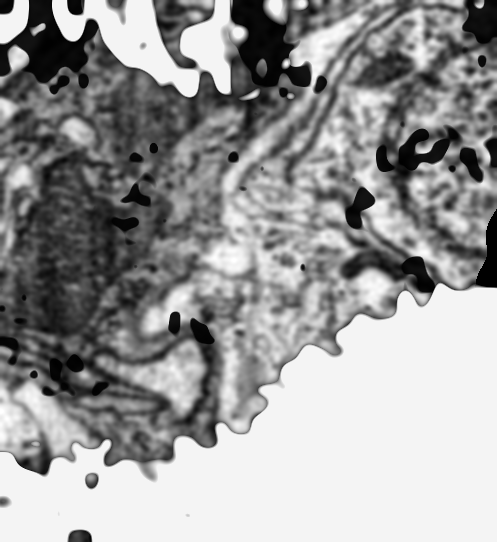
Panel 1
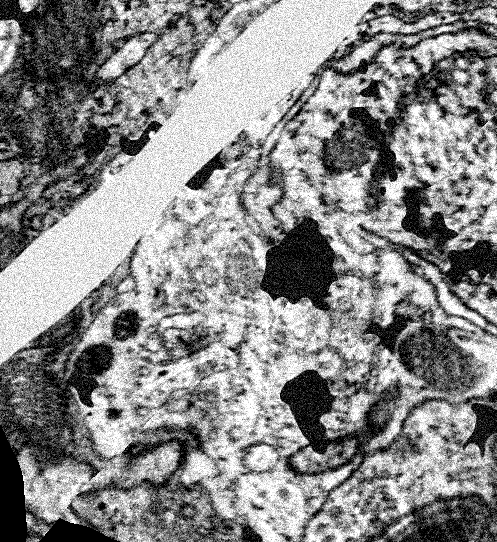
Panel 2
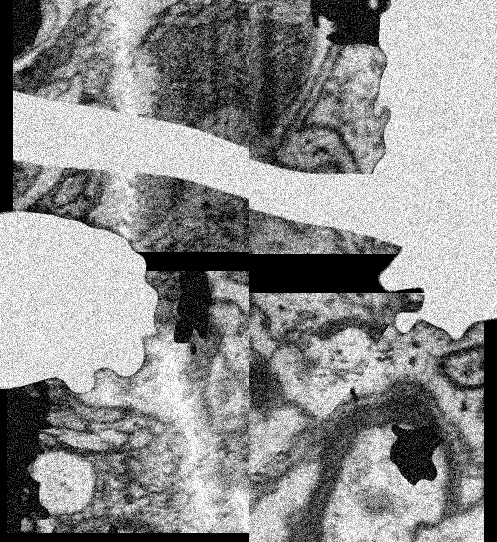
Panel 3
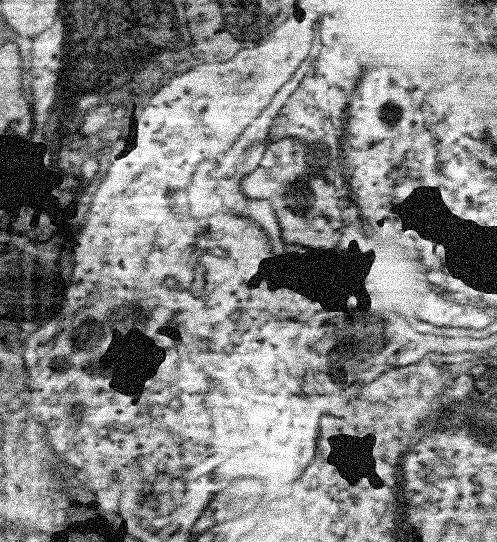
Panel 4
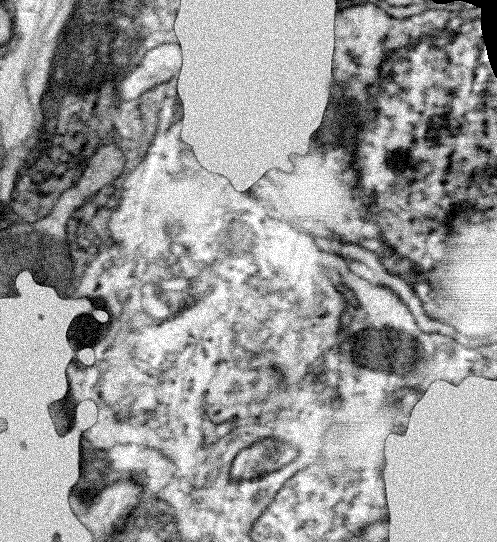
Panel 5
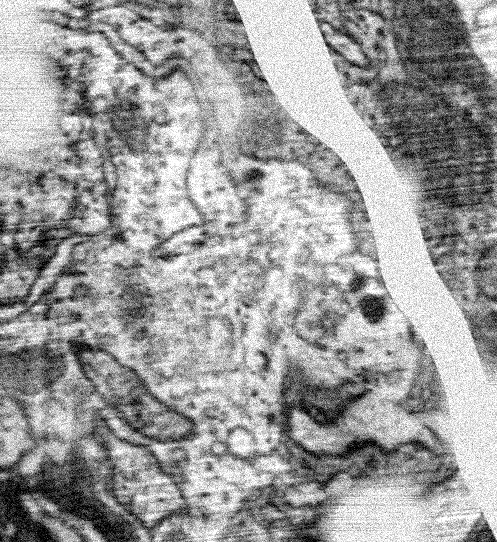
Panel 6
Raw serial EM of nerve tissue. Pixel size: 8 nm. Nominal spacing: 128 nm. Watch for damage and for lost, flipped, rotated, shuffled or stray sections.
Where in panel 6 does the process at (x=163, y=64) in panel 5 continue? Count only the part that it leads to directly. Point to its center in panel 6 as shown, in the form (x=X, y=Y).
(x=348, y=49)

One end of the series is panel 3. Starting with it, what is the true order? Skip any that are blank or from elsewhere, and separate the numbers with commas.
3, 1, 6, 2, 5, 4

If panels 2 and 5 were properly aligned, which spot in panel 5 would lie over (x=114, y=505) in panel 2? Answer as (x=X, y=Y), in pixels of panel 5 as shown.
(x=91, y=512)

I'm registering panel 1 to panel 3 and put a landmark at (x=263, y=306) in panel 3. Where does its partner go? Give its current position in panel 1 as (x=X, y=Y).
(x=281, y=249)

